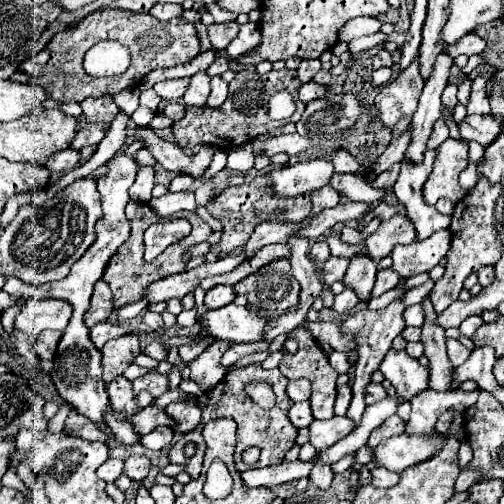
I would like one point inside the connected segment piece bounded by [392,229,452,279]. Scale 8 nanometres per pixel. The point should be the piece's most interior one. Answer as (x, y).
(419, 256)

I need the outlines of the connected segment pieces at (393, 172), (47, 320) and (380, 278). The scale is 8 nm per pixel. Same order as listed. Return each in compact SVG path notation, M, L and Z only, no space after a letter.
M396 163L392 169L386 169L384 173L380 173L376 179L374 179L374 187L376 189L390 189L394 187L396 179L398 179L398 171L400 171L400 165Z
M28 299L20 315L16 317L16 329L38 337L44 329L62 331L68 327L72 305L60 299Z
M382 269L382 271L378 271L376 283L374 283L374 289L372 289L372 297L380 297L382 293L394 289L398 283L400 283L400 277L398 277L392 269Z

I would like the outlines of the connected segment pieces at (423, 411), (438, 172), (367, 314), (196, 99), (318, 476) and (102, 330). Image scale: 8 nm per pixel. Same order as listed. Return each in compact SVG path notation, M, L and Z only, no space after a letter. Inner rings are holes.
M424 389L412 397L412 413L406 423L408 435L424 435L430 437L434 433L436 419L448 409L468 409L478 401L480 389L476 391L462 391L452 389L446 393L438 393L432 389Z
M448 137L436 151L434 171L430 173L422 189L424 203L436 203L442 197L458 203L466 195L466 191L458 183L458 175L468 165L468 143Z
M400 299L392 301L386 309L380 309L380 311L370 311L370 309L360 309L356 313L350 313L342 325L340 325L340 331L346 333L346 335L354 335L354 343L356 343L356 349L358 349L358 361L356 361L356 377L354 377L354 383L352 383L352 403L348 407L348 417L352 417L352 421L358 425L360 423L360 417L364 413L364 385L370 383L370 375L378 369L380 361L384 359L384 353L392 347L392 339L396 335L400 335L406 327L404 319L402 319L402 313L404 313L404 305L400 303Z
M202 71L192 77L192 83L188 85L188 91L184 93L184 105L186 107L204 107L210 95L210 77Z
M314 465L312 473L310 473L310 481L318 487L318 489L328 489L330 481L332 481L332 471L328 465Z
M104 321L104 323L94 325L94 327L90 329L90 339L92 339L92 343L94 343L98 349L102 349L102 345L104 345L106 341L116 339L116 337L120 337L120 335L124 335L124 333L128 333L128 329L126 329L124 325Z

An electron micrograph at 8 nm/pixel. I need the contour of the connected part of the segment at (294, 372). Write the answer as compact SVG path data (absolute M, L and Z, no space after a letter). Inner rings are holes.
M296 327L294 331L288 333L286 339L294 339L298 343L298 351L296 353L290 353L290 351L286 351L286 347L282 347L280 349L282 361L280 361L278 369L288 379L298 379L300 377L300 379L308 379L312 383L310 405L312 405L314 419L330 419L330 417L334 417L334 399L336 399L336 379L338 379L338 371L328 365L326 353L320 349L320 345L316 343L316 339L312 337L312 333L306 327Z

